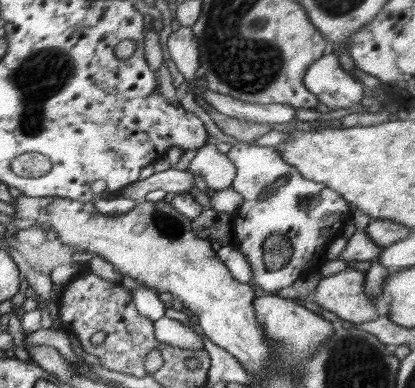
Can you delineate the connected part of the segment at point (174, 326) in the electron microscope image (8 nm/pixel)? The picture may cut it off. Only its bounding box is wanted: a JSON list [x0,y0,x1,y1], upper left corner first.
[153,317,203,349]

